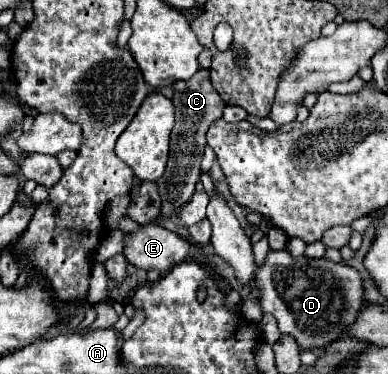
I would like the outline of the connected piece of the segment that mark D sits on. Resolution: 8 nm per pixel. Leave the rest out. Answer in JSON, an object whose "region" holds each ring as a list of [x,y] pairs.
{"region":[[[270,251],[266,257],[266,263],[258,267],[258,275],[254,283],[262,287],[260,305],[264,313],[272,313],[278,321],[280,333],[292,335],[302,351],[324,349],[332,341],[340,339],[346,327],[350,327],[356,321],[358,311],[366,307],[362,275],[356,269],[348,267],[346,263],[332,263],[330,259],[308,259],[308,257],[292,259],[288,251]]]}

